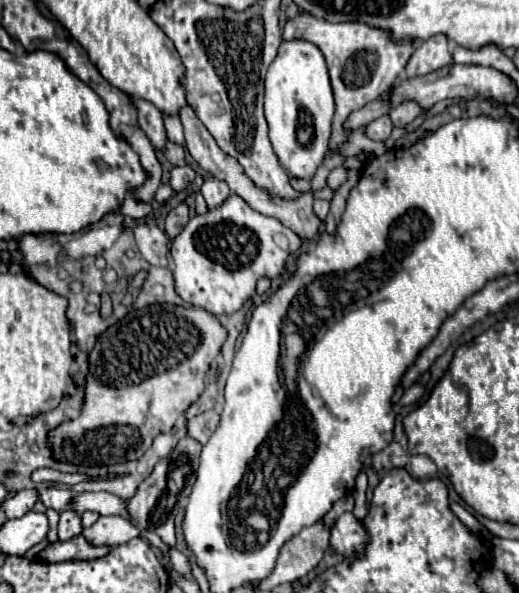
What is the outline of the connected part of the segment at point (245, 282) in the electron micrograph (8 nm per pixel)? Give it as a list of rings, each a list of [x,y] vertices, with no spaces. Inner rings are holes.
[[[231,194],[221,206],[193,216],[173,240],[175,290],[185,302],[213,312],[215,316],[237,312],[257,294],[255,286],[259,278],[275,280],[283,276],[287,256],[299,248],[301,238],[295,232],[289,232],[279,220],[249,208],[241,196]]]

